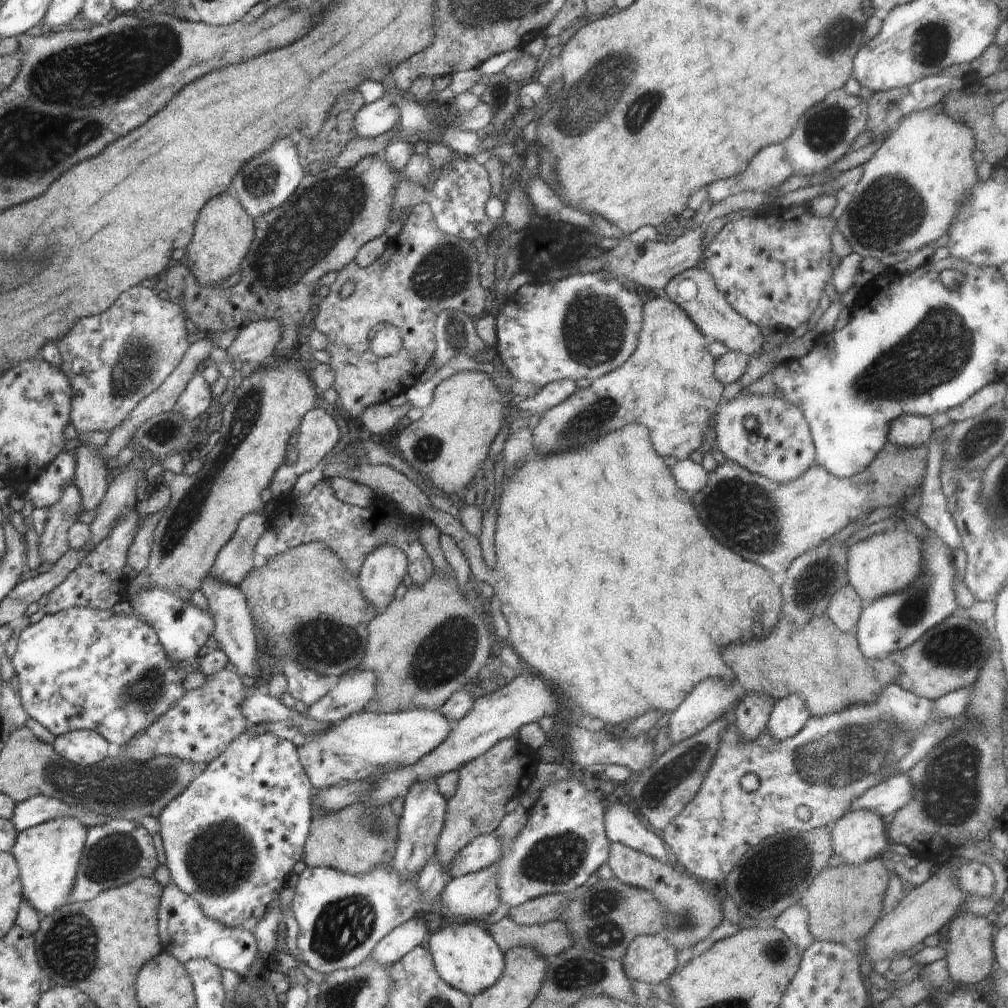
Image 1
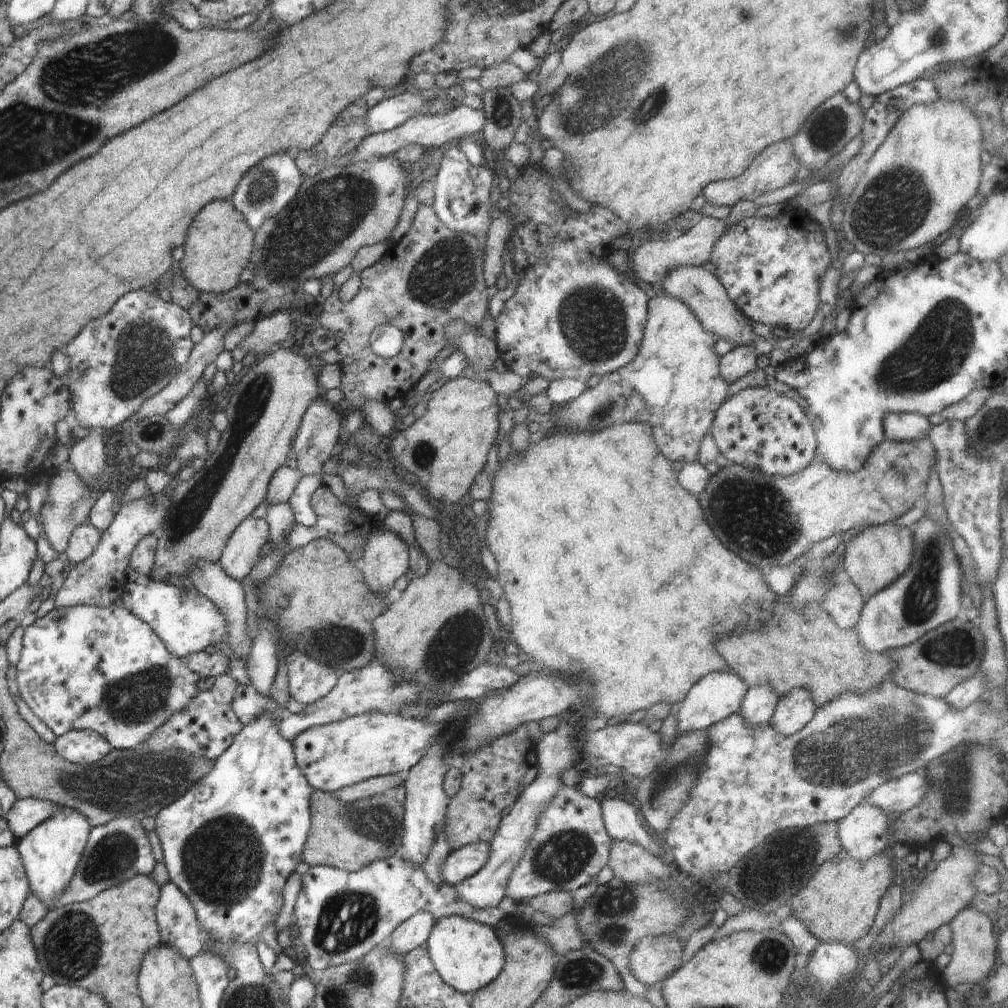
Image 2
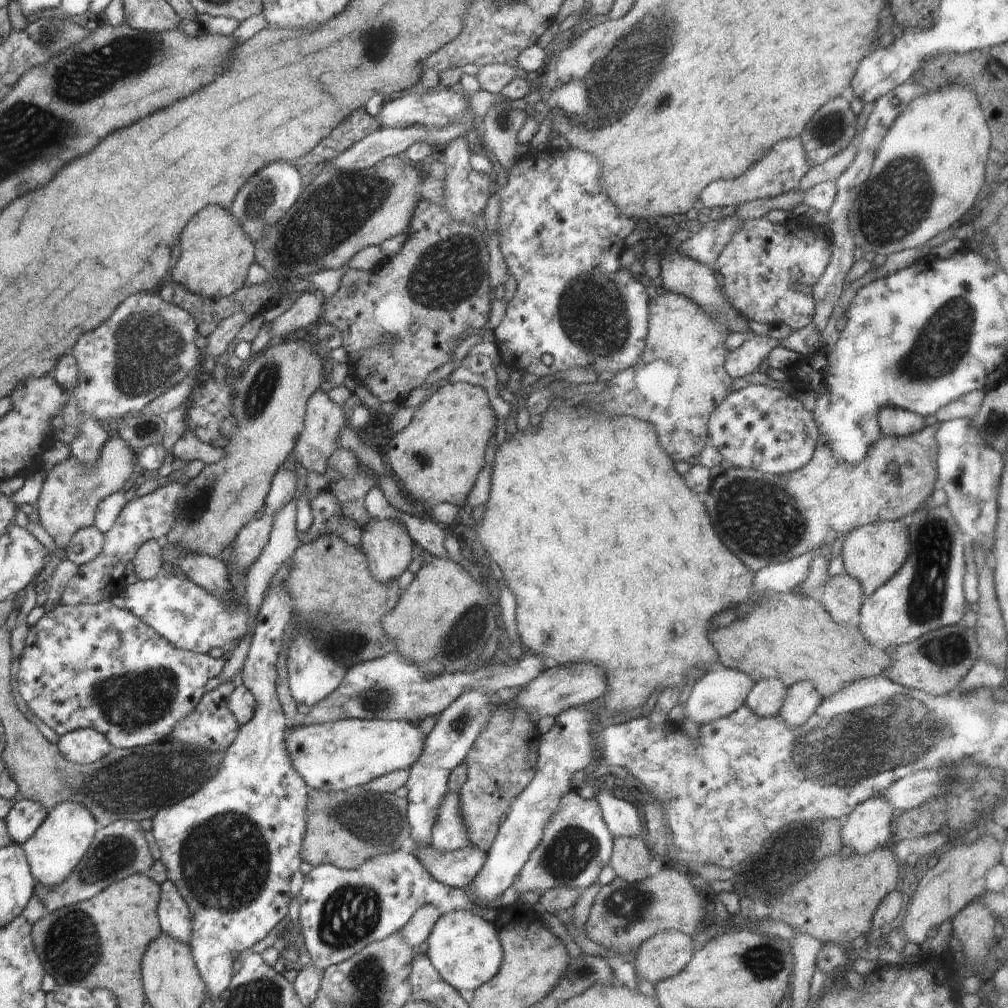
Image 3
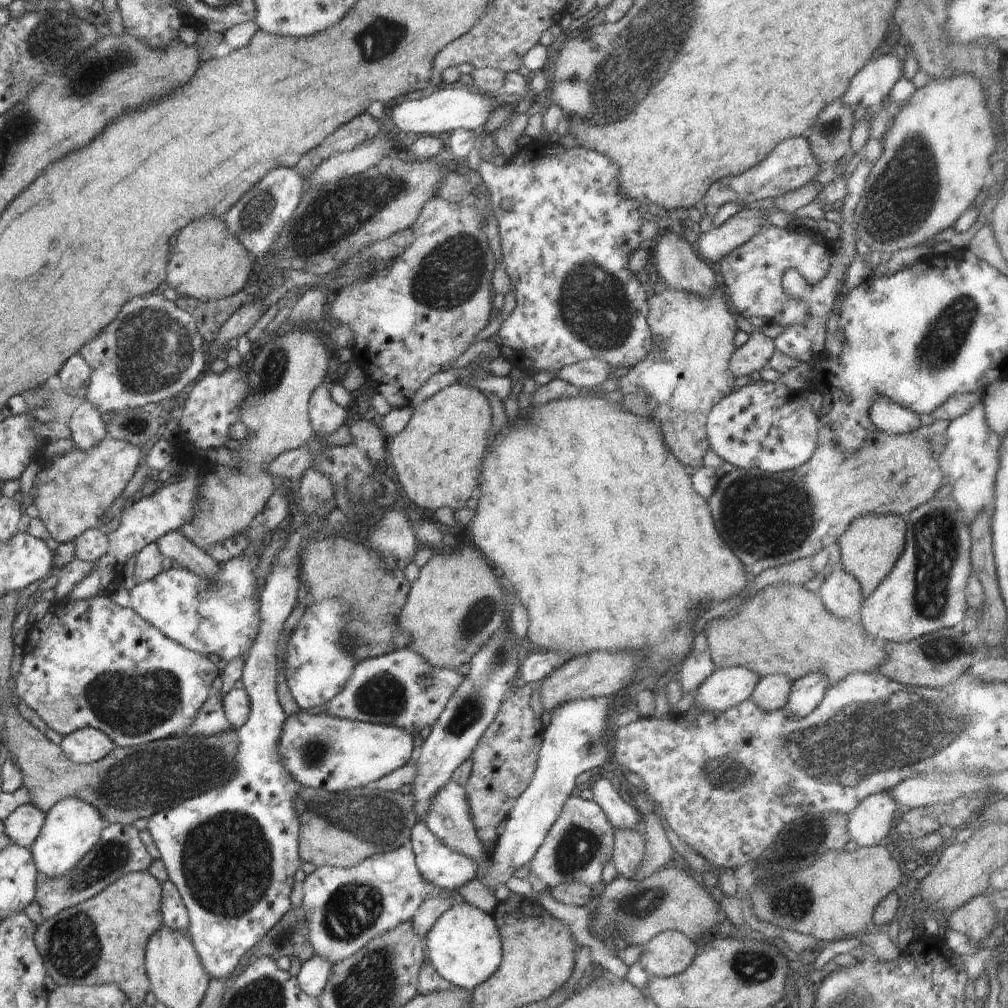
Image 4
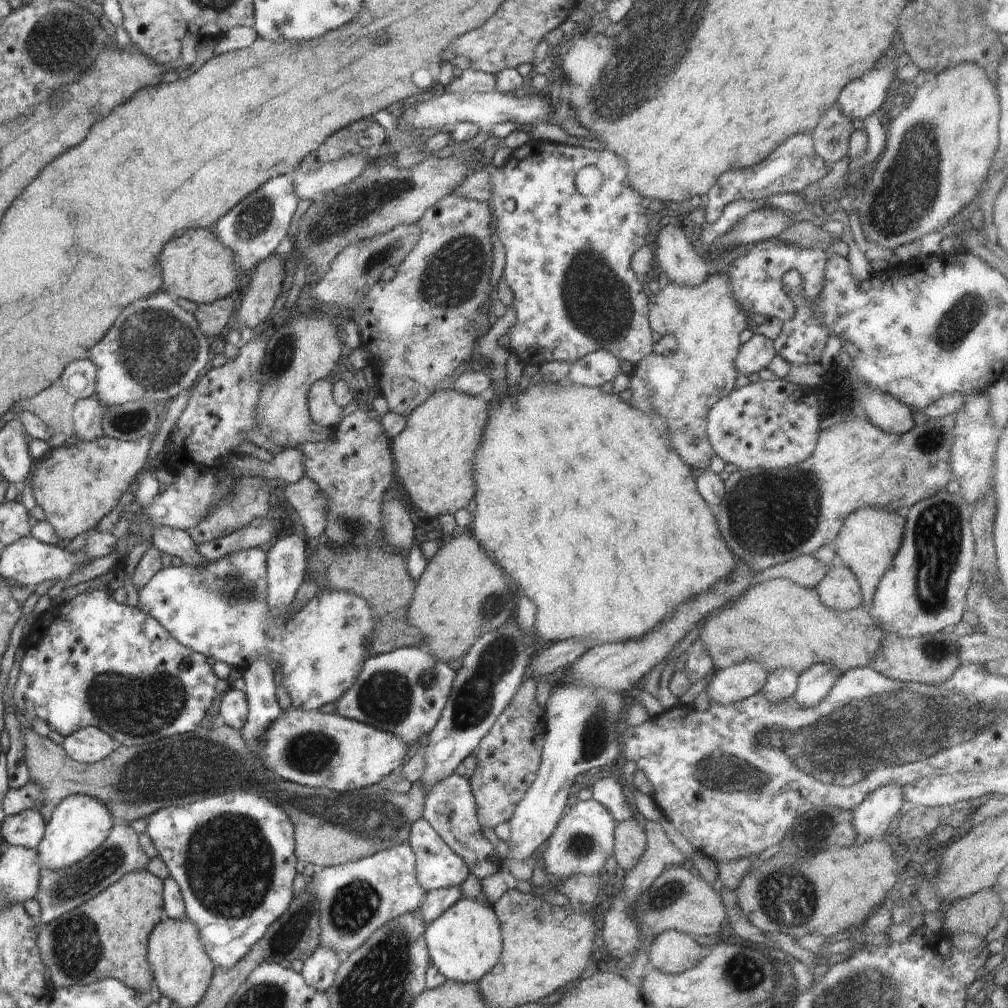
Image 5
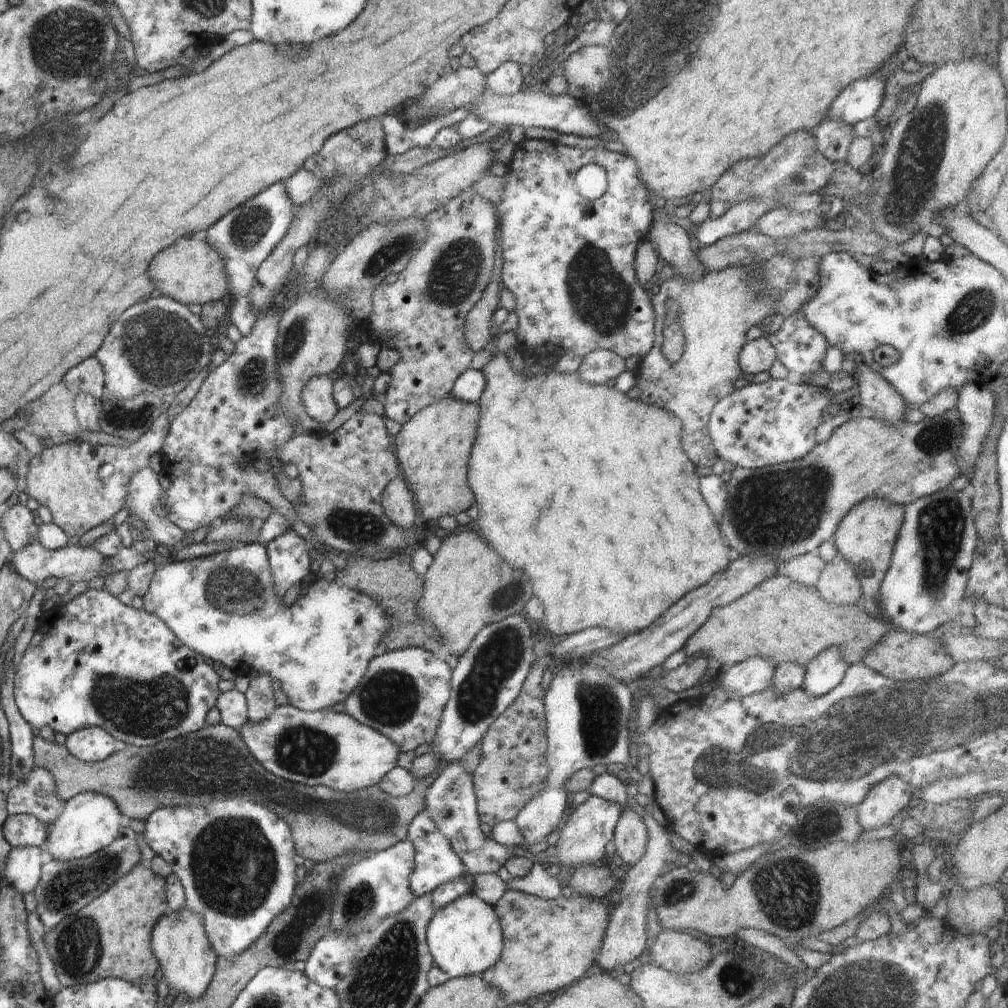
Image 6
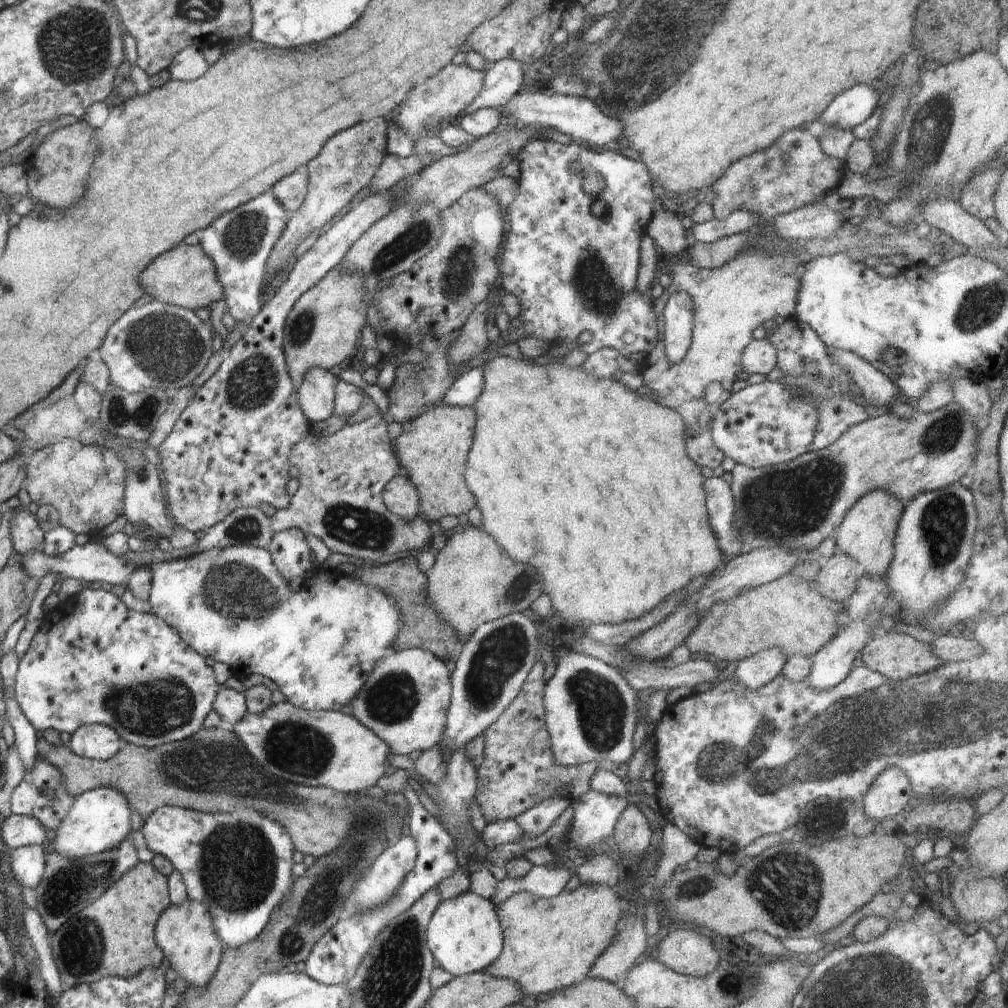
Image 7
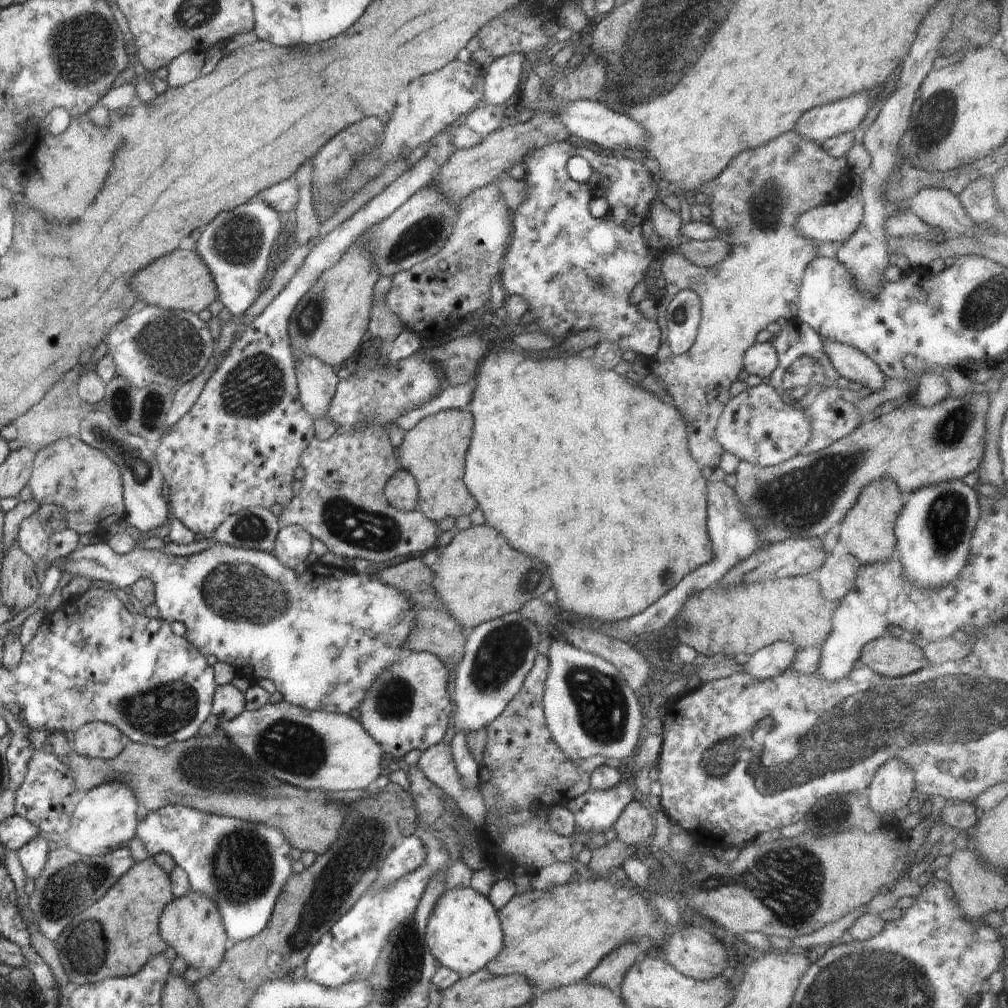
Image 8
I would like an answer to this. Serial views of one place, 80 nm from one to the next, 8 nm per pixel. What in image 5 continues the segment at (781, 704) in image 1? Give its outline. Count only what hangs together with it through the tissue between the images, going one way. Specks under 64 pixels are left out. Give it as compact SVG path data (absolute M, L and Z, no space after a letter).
M813 664L806 671L802 672L798 678L798 686L794 692L794 702L802 708L814 708L826 698L832 686L836 684L839 675L834 672L830 664Z

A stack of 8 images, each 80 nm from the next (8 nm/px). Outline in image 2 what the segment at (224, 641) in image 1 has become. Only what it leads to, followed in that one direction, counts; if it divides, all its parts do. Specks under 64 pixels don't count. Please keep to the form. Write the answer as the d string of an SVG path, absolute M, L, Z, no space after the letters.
M202 561L189 568L187 575L194 583L196 590L209 598L226 617L228 623L229 635L226 640L230 646L232 657L236 657L239 664L245 664L249 650L251 649L251 640L246 634L247 606L245 603L245 592L241 582L223 571L218 561Z

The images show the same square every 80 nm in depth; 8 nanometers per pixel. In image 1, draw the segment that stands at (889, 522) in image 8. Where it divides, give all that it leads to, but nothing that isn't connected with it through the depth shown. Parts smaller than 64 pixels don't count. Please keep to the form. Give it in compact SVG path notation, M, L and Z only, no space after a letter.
M906 527L892 528L872 536L867 536L863 541L853 544L847 552L847 582L856 589L856 594L864 604L876 600L882 595L899 591L910 584L921 569L921 540L913 535Z

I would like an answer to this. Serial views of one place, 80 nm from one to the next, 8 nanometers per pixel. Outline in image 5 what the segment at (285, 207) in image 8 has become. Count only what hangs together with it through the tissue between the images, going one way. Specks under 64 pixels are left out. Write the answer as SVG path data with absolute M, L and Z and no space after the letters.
M364 154L358 156L342 156L335 162L326 162L316 171L294 173L294 192L300 198L314 198L314 196L325 194L328 190L334 190L341 185L348 184L367 168L371 161Z

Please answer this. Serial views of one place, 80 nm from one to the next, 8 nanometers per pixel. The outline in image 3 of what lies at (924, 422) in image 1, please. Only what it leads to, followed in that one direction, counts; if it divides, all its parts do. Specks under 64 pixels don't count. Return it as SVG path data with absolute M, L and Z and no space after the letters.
M883 406L878 419L881 432L886 436L914 435L926 427L921 414L898 407Z

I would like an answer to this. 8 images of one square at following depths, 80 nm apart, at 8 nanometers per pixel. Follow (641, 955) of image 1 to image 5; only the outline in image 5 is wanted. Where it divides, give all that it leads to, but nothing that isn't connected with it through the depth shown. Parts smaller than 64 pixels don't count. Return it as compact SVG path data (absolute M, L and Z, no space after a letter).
M672 929L658 935L649 947L648 968L670 975L694 968L707 954L688 934Z

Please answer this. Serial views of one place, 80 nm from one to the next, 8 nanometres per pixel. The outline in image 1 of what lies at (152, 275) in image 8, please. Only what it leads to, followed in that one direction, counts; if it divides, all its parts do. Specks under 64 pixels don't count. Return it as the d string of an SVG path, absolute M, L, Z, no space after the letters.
M231 190L229 193L216 195L201 208L184 261L191 264L192 274L202 286L222 283L239 271L254 239L255 224Z

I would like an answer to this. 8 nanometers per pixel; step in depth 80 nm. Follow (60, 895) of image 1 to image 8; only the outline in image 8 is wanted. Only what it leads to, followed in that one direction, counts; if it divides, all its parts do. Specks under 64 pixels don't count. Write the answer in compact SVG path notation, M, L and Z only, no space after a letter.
M110 781L91 788L79 800L61 845L84 856L103 855L128 845L136 834L138 800L133 788L123 781Z

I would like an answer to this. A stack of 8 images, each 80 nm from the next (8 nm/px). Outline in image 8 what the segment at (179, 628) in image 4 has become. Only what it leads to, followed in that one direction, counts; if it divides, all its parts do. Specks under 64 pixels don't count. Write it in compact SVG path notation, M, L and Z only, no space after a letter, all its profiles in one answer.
M101 540L88 546L79 546L71 552L61 564L62 571L72 572L84 578L90 578L93 582L108 582L117 588L128 588L142 577L148 577L155 586L156 600L154 604L158 608L160 617L170 624L172 622L182 622L186 631L185 637L188 642L195 646L205 657L214 656L218 661L234 667L235 676L247 678L252 683L258 682L261 678L269 678L276 685L276 690L282 694L282 698L287 703L297 707L307 708L313 711L323 710L331 713L342 713L348 715L352 710L359 708L359 704L364 700L367 690L370 690L372 683L395 662L398 662L406 653L406 642L409 634L415 626L415 610L409 598L397 588L389 584L381 583L376 577L366 571L360 572L354 569L341 570L340 567L328 566L317 560L307 567L301 577L296 576L296 571L290 567L280 564L280 561L272 553L259 551L256 549L243 549L231 547L225 544L215 543L211 548L199 553L186 556L176 556L164 553L155 549L134 548L126 554L116 554L110 545Z

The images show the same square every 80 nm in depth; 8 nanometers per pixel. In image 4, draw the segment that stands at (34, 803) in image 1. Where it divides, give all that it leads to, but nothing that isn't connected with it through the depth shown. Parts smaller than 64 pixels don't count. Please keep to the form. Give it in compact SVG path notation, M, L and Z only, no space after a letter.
M30 803L19 806L3 820L5 833L12 843L31 848L45 822L45 814Z

